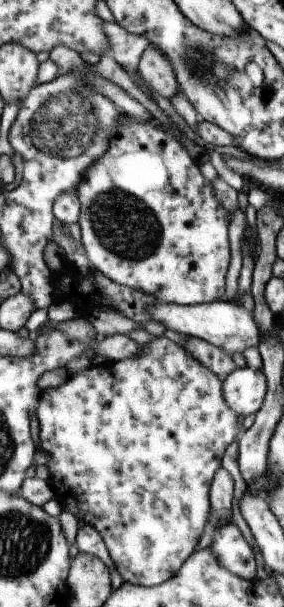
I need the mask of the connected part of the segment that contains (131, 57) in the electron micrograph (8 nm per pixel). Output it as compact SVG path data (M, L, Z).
M104 23L104 31L110 41L110 49L106 55L114 57L130 73L134 82L138 81L138 65L142 53L150 45L150 39L146 35L130 33L118 23Z

